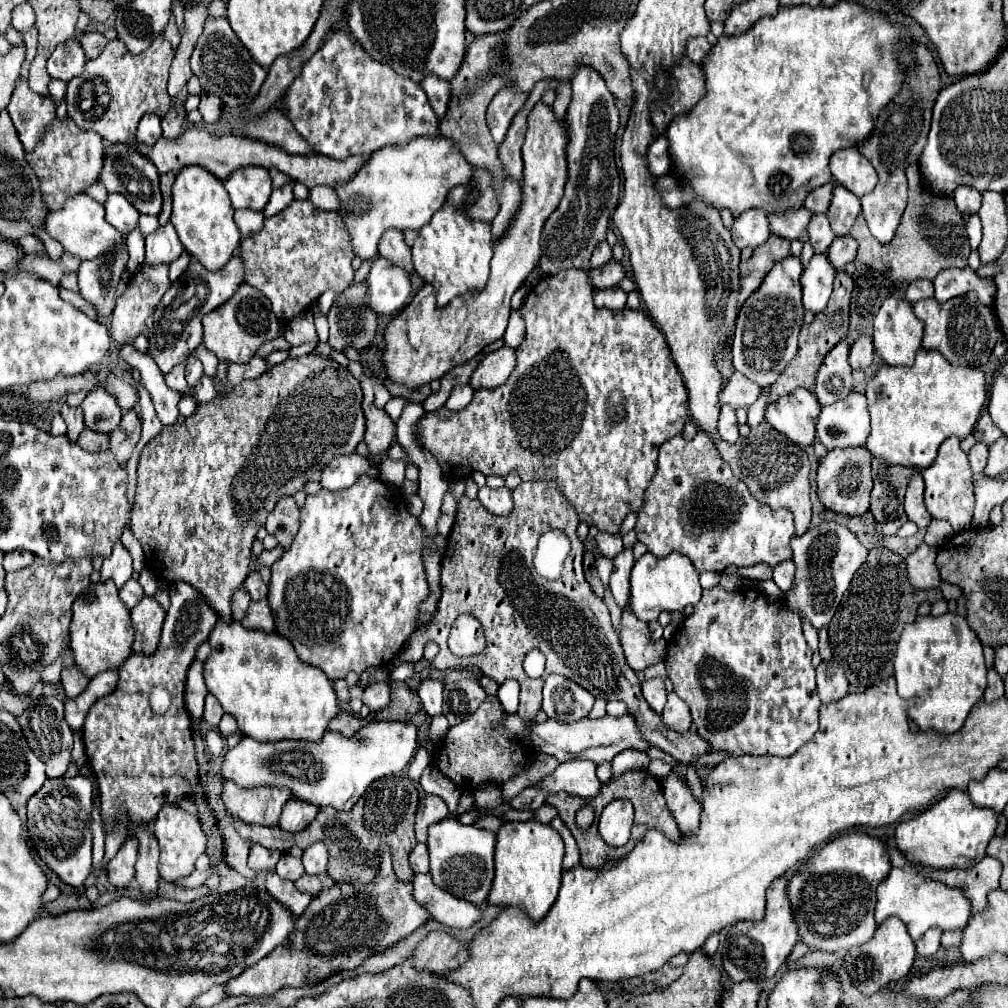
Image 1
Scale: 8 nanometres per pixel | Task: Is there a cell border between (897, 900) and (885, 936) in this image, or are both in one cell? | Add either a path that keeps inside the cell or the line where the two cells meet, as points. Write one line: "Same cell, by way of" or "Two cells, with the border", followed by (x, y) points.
Two cells, with the border (877, 925), (882, 924), (889, 917), (899, 918), (901, 921), (905, 921), (906, 928), (912, 940), (915, 941)

